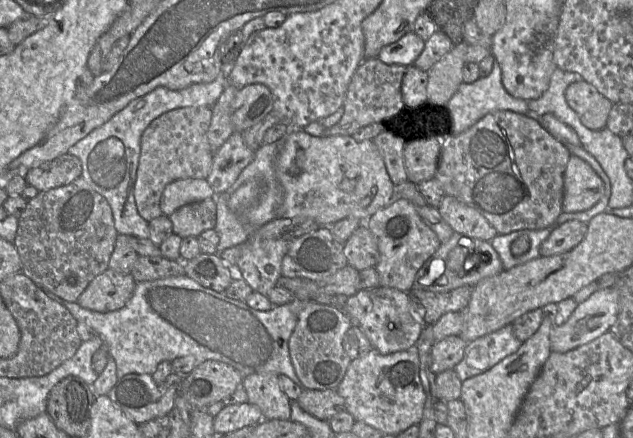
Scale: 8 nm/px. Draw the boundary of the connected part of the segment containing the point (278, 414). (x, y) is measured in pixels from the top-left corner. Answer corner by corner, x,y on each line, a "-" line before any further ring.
251,374
242,380
247,402
258,406
263,420
290,420
291,401
283,392
278,375

